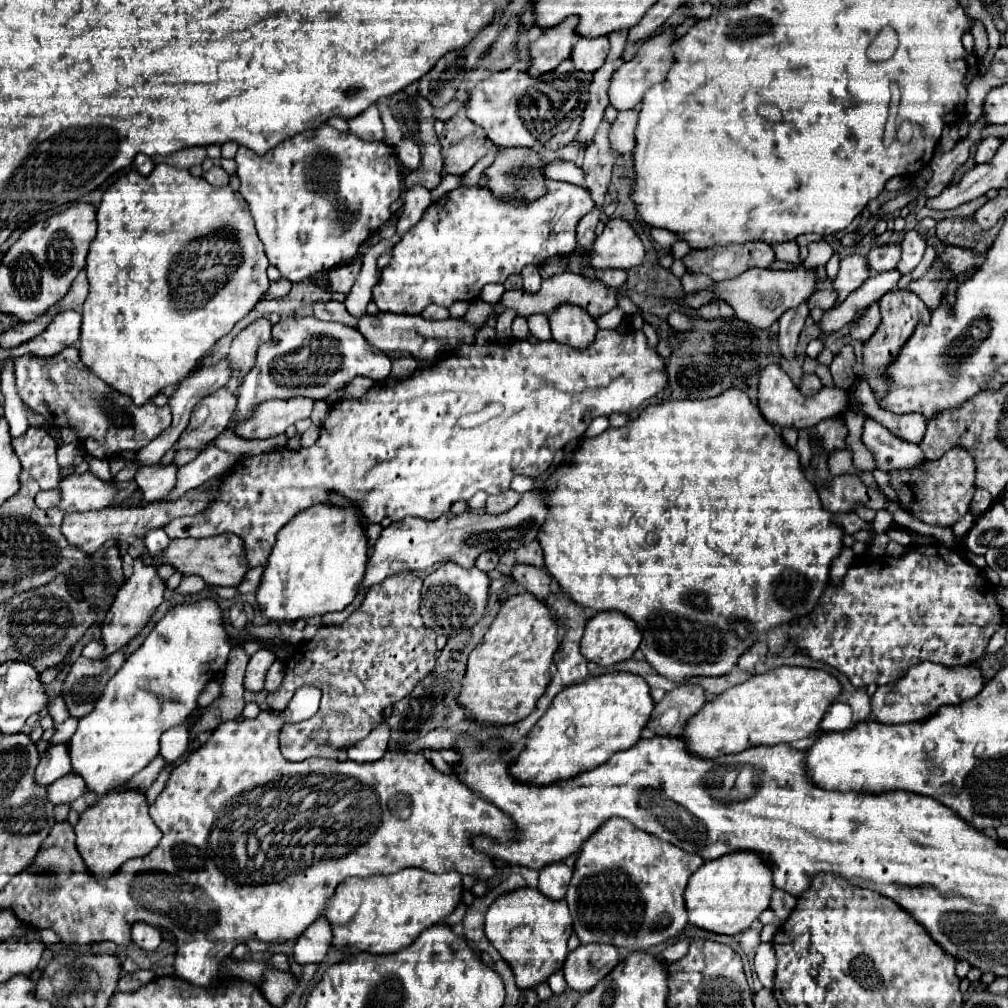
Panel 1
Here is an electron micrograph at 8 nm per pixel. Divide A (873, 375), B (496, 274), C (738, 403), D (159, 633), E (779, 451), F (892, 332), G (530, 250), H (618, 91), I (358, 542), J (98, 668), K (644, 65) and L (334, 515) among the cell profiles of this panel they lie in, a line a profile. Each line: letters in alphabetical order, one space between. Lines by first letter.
A F
B G
C E
D
H K
I L
J

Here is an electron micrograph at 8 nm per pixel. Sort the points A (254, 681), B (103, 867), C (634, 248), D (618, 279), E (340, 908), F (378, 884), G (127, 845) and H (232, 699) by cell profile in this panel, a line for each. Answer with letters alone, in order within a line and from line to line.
A
B G
C
D
E F
H

